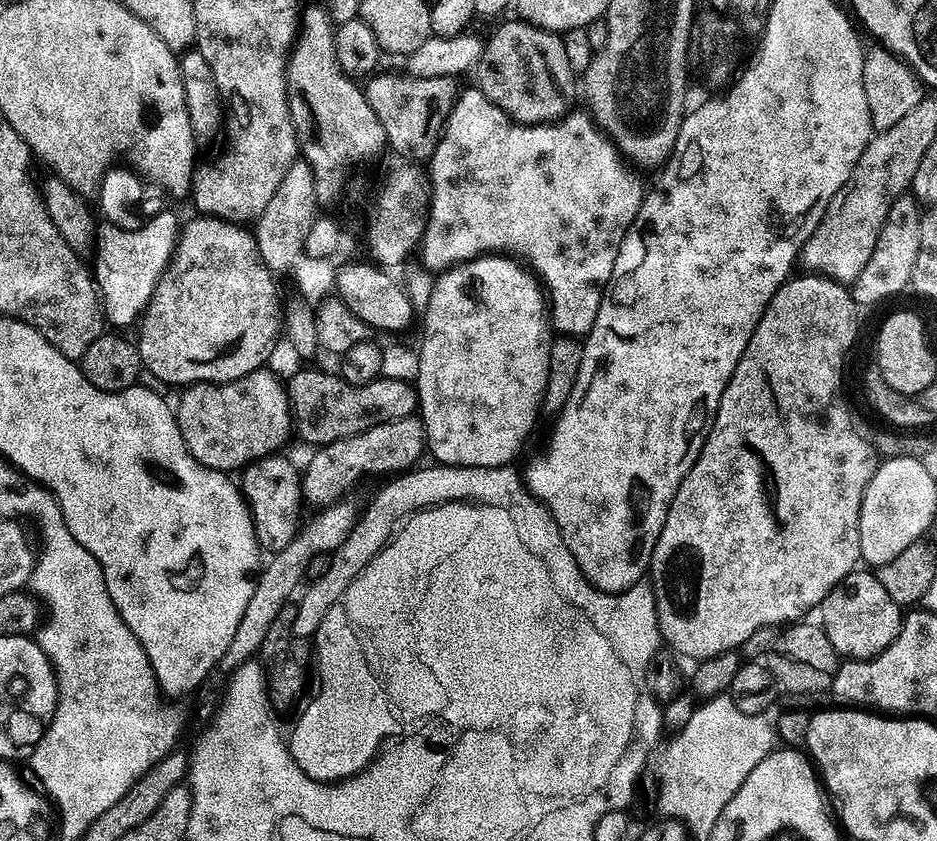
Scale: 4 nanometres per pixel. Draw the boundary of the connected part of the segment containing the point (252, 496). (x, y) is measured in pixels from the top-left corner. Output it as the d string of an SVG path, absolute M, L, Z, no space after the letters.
M284 454L263 456L243 469L238 483L243 491L248 509L252 511L252 521L256 530L256 540L261 549L275 554L293 547L301 531L300 504L302 505L302 472L295 468Z

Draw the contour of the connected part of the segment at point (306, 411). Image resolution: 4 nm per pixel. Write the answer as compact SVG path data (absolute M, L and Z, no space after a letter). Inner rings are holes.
M304 366L301 372L294 373L292 381L289 379L286 387L289 392L289 403L292 406L295 435L297 437L300 435L306 443L312 444L311 446L323 446L335 440L350 438L370 426L378 426L382 422L394 422L398 418L411 416L417 411L416 390L407 380L381 375L365 384L351 384L339 374L323 371L316 366L313 368L306 367L310 366Z

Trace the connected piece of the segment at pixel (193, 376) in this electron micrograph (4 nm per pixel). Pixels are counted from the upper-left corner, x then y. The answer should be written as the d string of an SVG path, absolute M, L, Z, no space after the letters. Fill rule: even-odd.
M203 214L193 217L185 228L183 225L179 229L172 258L138 321L140 337L134 340L143 371L158 374L170 386L225 384L257 372L269 363L268 355L282 336L282 296L276 293L277 277L264 264L255 235L240 222ZM231 344L232 368L228 368L224 351Z

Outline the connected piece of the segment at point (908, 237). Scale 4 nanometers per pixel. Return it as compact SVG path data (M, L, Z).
M911 194L899 196L894 206L890 206L882 234L878 234L878 242L874 242L874 254L870 254L870 262L866 262L862 274L858 274L858 278L850 285L852 300L857 306L880 304L911 285L914 262L918 262L921 215L921 205Z

